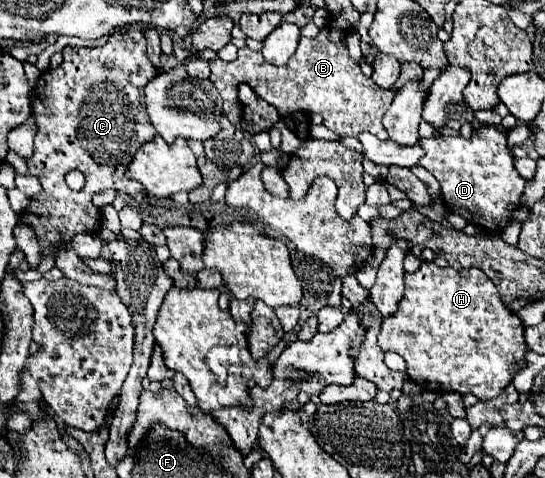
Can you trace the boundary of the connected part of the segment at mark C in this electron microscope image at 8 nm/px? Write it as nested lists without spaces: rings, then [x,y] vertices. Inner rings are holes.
[[[142,31],[112,33],[100,47],[64,47],[62,65],[40,75],[30,97],[38,129],[34,153],[26,159],[26,165],[28,173],[40,181],[42,191],[30,197],[28,207],[20,213],[20,223],[34,229],[40,251],[56,251],[80,233],[98,233],[102,213],[92,203],[92,195],[104,189],[122,193],[140,193],[144,189],[124,173],[136,147],[156,135],[144,111],[144,87],[156,75],[158,69],[146,57]],[[72,169],[86,175],[82,191],[68,191],[64,177]]]

